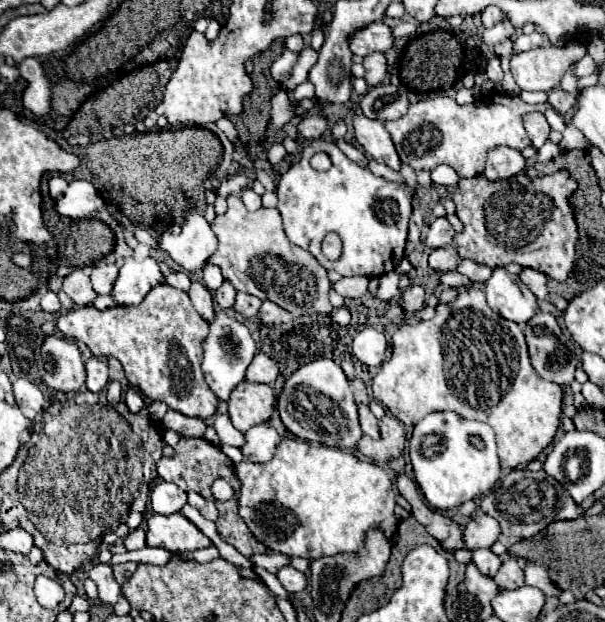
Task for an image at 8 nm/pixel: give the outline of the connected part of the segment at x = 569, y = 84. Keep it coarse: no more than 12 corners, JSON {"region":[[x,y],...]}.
{"region":[[575,63],[561,79],[561,89],[575,93],[577,77]]}

